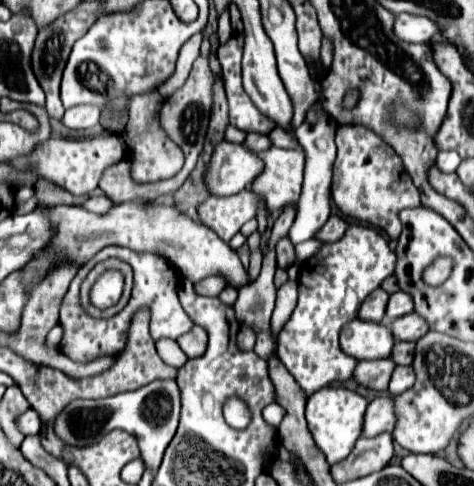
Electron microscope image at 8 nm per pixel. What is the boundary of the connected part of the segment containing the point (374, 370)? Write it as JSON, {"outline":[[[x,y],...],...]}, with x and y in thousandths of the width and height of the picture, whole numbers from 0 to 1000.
{"outline":[[[827,737],[759,741],[751,761],[747,761],[747,778],[772,798],[819,802],[819,786],[823,786],[831,757],[835,757],[835,749],[831,749]]]}

